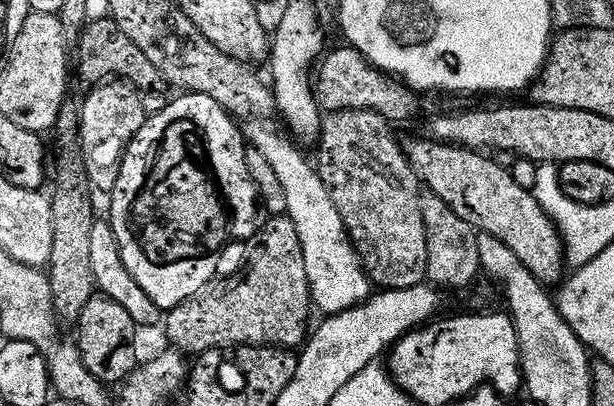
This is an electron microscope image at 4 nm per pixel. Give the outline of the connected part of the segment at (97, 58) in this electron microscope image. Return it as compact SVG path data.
M110 18L102 20L87 20L79 36L78 43L74 45L73 56L79 61L74 61L73 72L79 75L79 80L86 86L102 84L103 81L118 78L127 81L140 93L148 94L154 88L164 87L163 75L149 62L147 55L137 47L128 36L121 31L121 26Z

